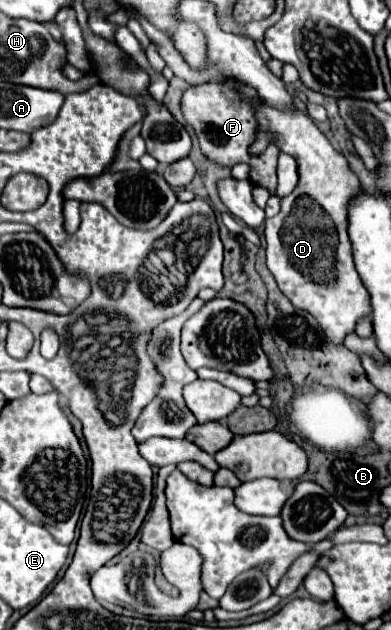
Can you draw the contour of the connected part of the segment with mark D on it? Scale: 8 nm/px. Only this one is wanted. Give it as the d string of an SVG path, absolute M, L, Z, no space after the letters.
M221 78L219 82L231 84L231 88L241 94L243 102L255 108L257 134L249 154L263 154L273 142L299 164L299 184L289 196L281 198L281 212L265 220L267 268L293 306L313 314L329 342L343 344L345 336L355 330L355 322L361 316L371 314L369 292L355 270L347 236L347 202L359 192L361 184L343 154L331 146L305 112L269 106L255 88L237 82L235 78Z

